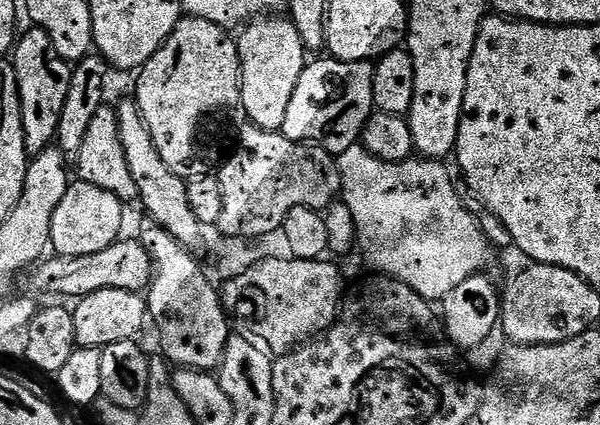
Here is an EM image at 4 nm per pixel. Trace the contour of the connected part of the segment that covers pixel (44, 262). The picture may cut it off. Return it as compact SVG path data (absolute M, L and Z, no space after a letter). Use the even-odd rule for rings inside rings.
M121 237L109 248L86 256L61 256L54 254L53 259L45 257L24 272L23 283L33 291L42 291L45 295L70 295L73 301L82 295L90 295L99 289L127 289L144 292L154 274L153 256L136 238Z

